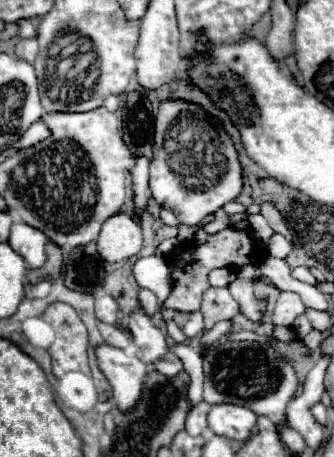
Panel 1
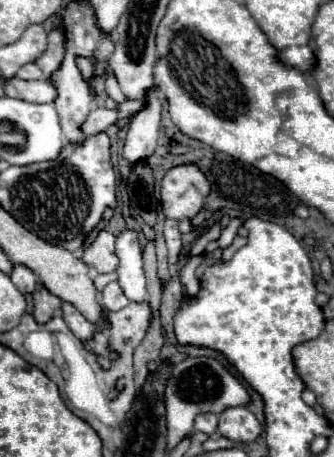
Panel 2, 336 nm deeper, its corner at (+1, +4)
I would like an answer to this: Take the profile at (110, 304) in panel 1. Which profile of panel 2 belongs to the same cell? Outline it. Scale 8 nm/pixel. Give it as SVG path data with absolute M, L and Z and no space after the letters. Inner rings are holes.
M109 282L103 290L103 308L105 310L121 310L129 304L127 296L123 294L121 286L117 282Z

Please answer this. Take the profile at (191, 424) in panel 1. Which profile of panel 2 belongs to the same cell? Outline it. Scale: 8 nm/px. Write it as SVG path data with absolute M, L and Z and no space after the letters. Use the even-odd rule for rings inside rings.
M199 414L195 418L195 430L213 434L217 430L217 414Z

